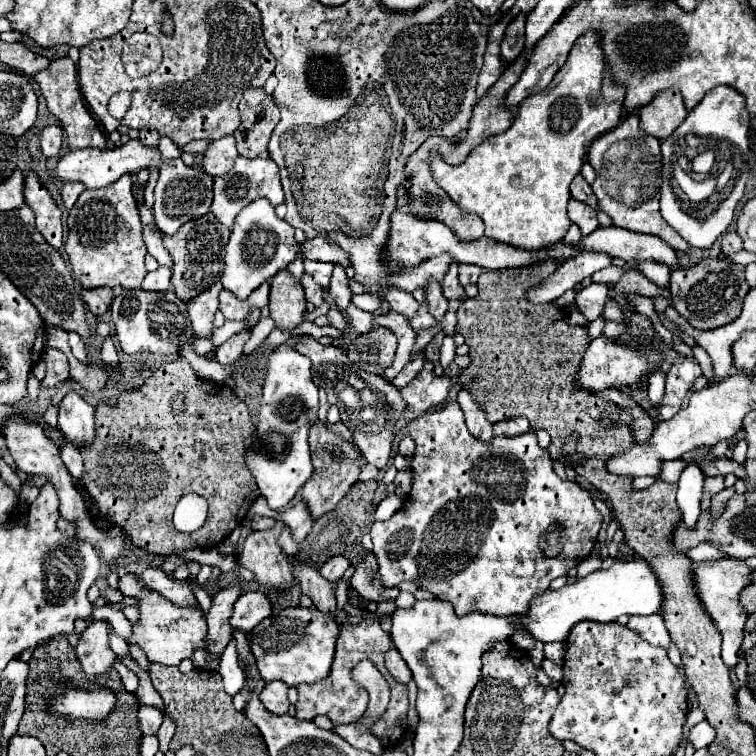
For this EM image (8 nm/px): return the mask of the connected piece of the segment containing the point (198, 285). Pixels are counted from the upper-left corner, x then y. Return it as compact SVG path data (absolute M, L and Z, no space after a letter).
M206 213L200 219L188 221L178 229L176 235L162 235L164 247L172 257L172 285L178 299L188 301L220 281L224 269L224 247L228 245L230 229L222 227L212 213Z

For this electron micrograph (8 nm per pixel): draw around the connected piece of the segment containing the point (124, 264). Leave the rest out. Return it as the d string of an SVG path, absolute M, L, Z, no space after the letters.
M122 175L116 183L102 189L86 189L78 197L68 215L66 253L74 279L84 289L116 285L122 285L124 289L140 287L144 275L148 273L144 267L146 247L142 241L142 225L130 175Z

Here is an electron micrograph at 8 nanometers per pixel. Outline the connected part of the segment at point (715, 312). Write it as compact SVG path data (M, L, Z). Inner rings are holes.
M706 257L690 269L674 269L668 289L676 311L684 315L694 329L716 329L734 321L740 315L746 293L750 291L744 277L744 265L720 257Z

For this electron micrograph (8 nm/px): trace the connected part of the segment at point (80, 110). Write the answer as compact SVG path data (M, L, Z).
M62 57L62 59L52 61L34 79L40 85L40 93L44 95L50 113L60 119L70 149L78 149L78 147L98 147L98 149L106 149L106 137L100 131L98 121L92 117L92 113L84 105L82 91L80 91L80 85L78 85L78 71L76 71L76 65L74 65L74 61L70 57Z

